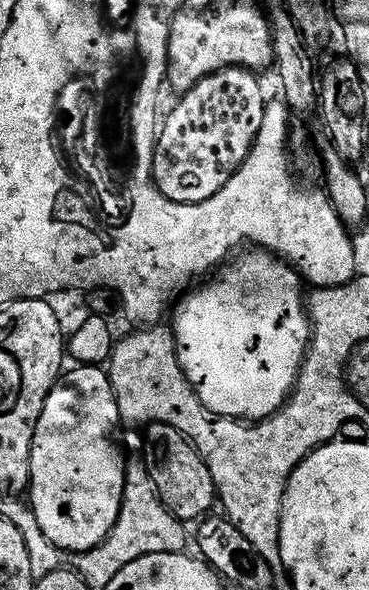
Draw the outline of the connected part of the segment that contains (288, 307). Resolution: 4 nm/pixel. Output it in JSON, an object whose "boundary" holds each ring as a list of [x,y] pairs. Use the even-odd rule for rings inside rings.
{"boundary":[[[256,247],[251,251],[253,253],[241,252],[235,259],[229,260],[215,276],[201,284],[205,284],[201,289],[196,287],[183,294],[175,306],[175,309],[177,308],[176,318],[170,322],[170,328],[176,338],[176,350],[178,351],[180,366],[186,375],[186,379],[192,385],[193,391],[196,392],[197,402],[203,408],[205,405],[213,413],[211,415],[213,418],[259,423],[268,417],[273,417],[291,398],[292,390],[296,387],[296,380],[300,377],[300,369],[304,365],[304,358],[308,356],[308,347],[312,339],[312,319],[309,310],[306,308],[306,293],[304,297],[306,285],[300,274],[283,257],[278,257],[275,253],[268,252],[267,249]]]}

